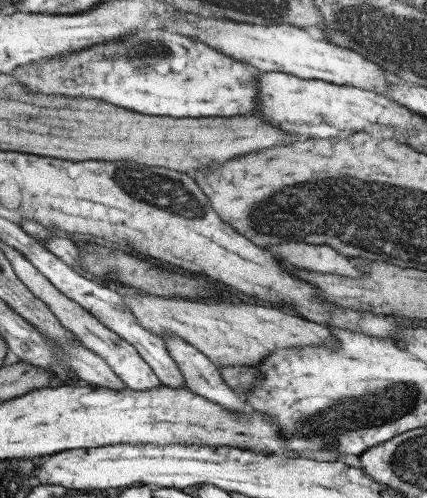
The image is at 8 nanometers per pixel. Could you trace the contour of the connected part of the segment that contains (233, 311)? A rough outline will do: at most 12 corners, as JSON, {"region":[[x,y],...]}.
{"region":[[115,286],[162,339],[181,337],[216,367],[271,351],[337,345],[278,307],[205,304]]}

